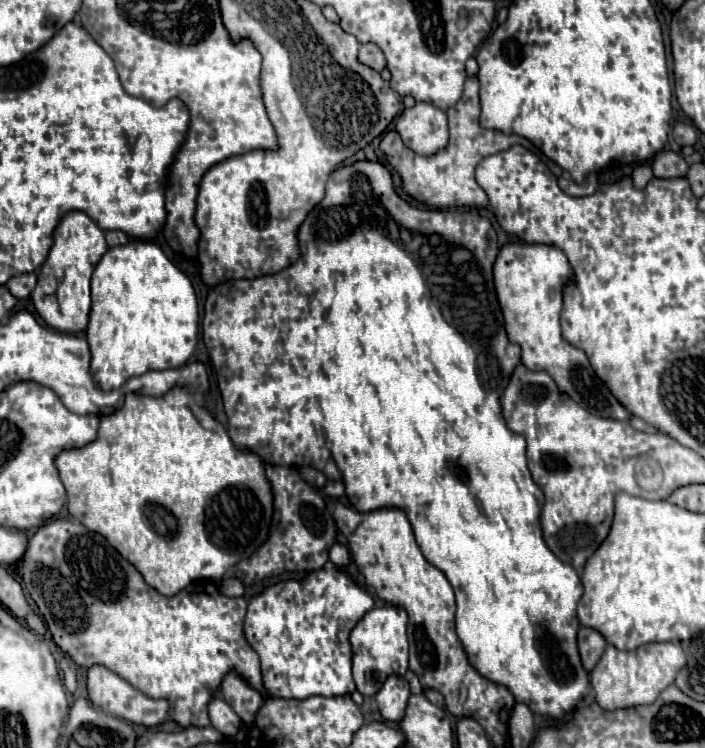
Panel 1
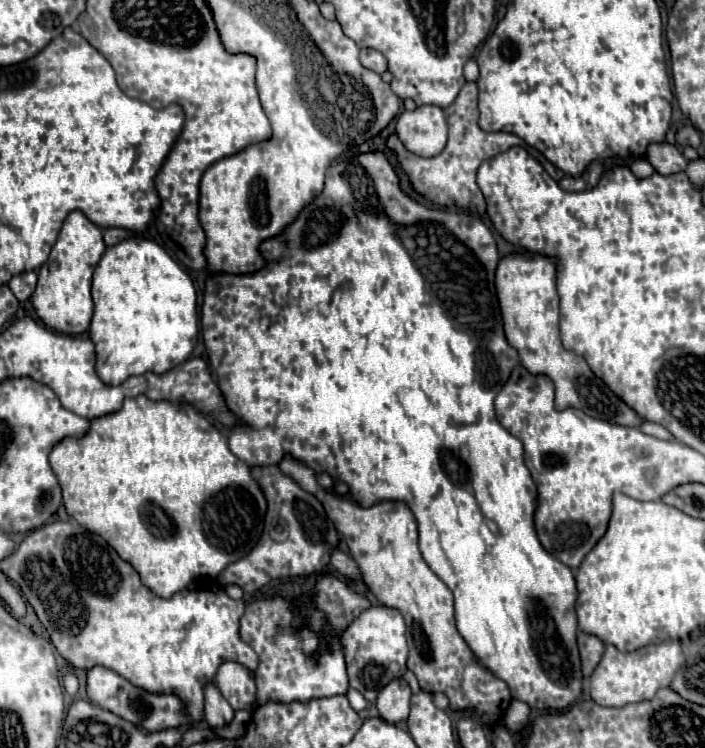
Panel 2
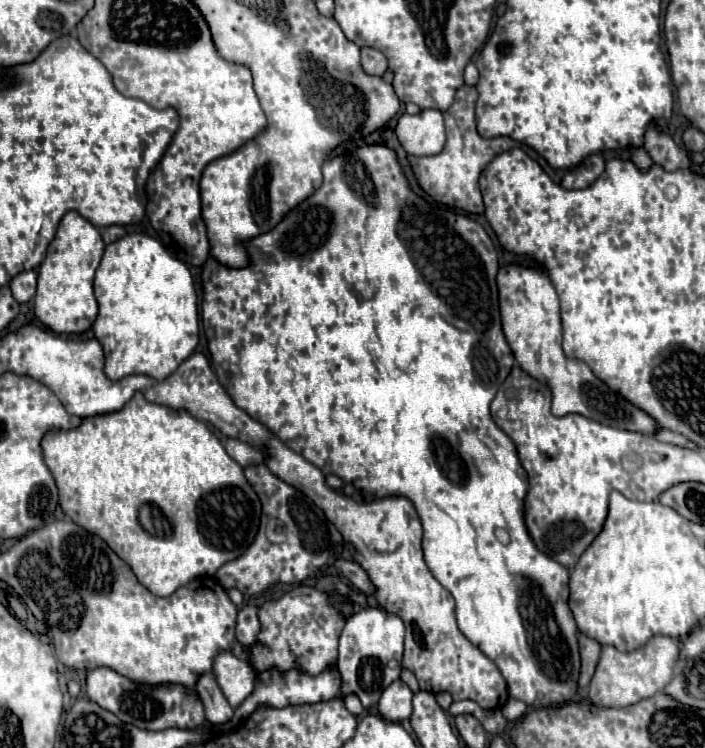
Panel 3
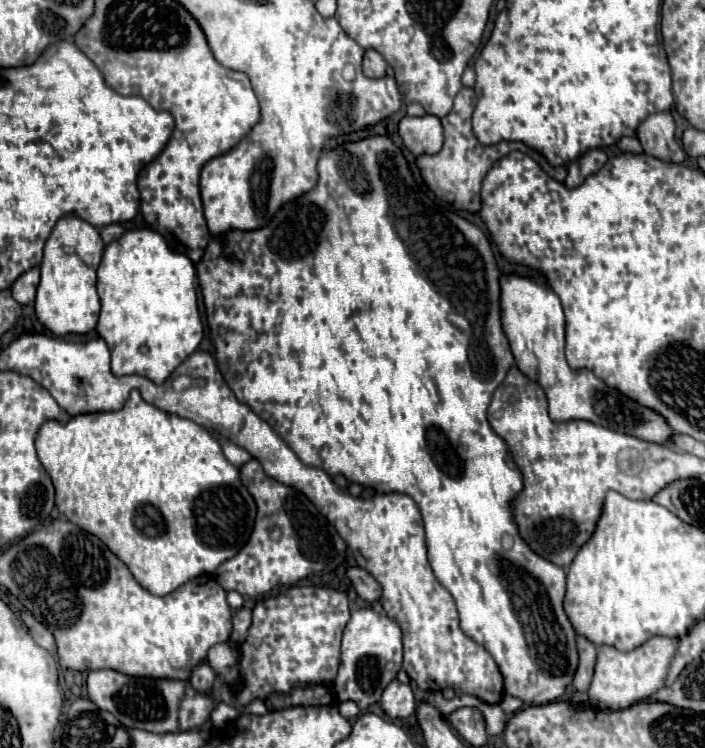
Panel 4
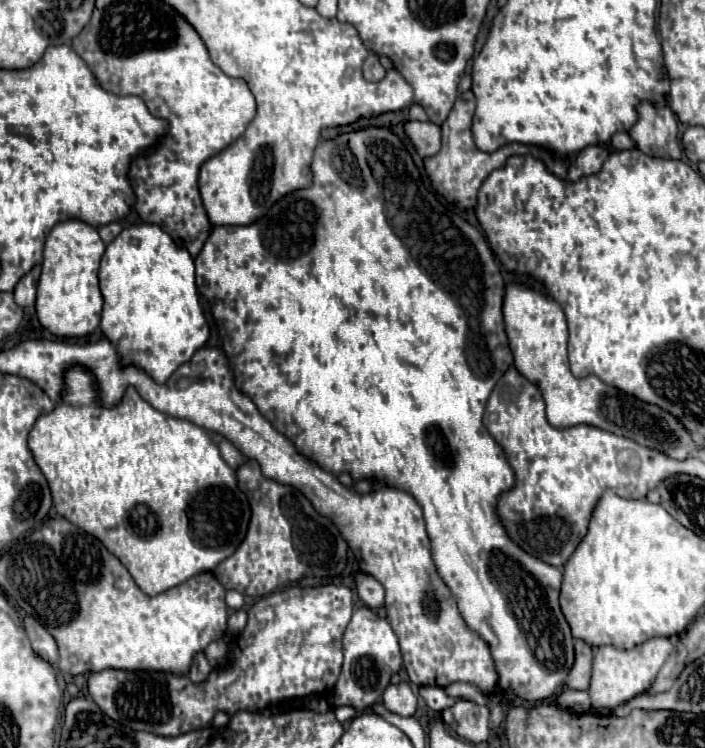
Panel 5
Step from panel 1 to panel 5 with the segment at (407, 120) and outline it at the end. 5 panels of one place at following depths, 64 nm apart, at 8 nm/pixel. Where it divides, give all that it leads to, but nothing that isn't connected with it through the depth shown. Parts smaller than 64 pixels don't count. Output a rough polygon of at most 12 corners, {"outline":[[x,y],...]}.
{"outline":[[406,122],[406,134],[422,158],[440,150],[440,126]]}

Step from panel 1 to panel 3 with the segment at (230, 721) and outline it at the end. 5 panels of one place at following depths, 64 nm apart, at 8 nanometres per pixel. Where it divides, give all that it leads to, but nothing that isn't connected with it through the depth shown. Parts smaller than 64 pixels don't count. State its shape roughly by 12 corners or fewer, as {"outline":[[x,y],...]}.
{"outline":[[212,672],[196,682],[210,724],[226,724],[234,708],[224,698]]}

